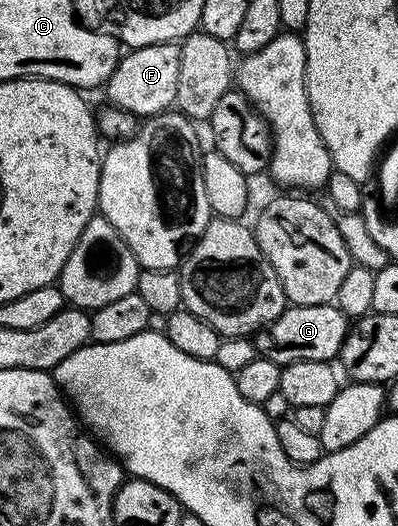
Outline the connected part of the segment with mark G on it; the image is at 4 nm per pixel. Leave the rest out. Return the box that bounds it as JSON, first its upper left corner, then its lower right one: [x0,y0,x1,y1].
[255,305,349,365]

